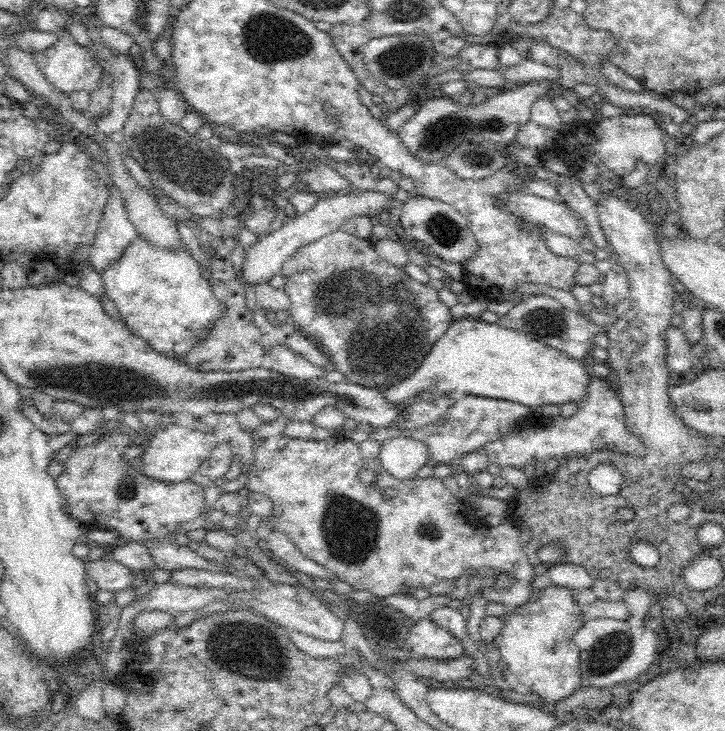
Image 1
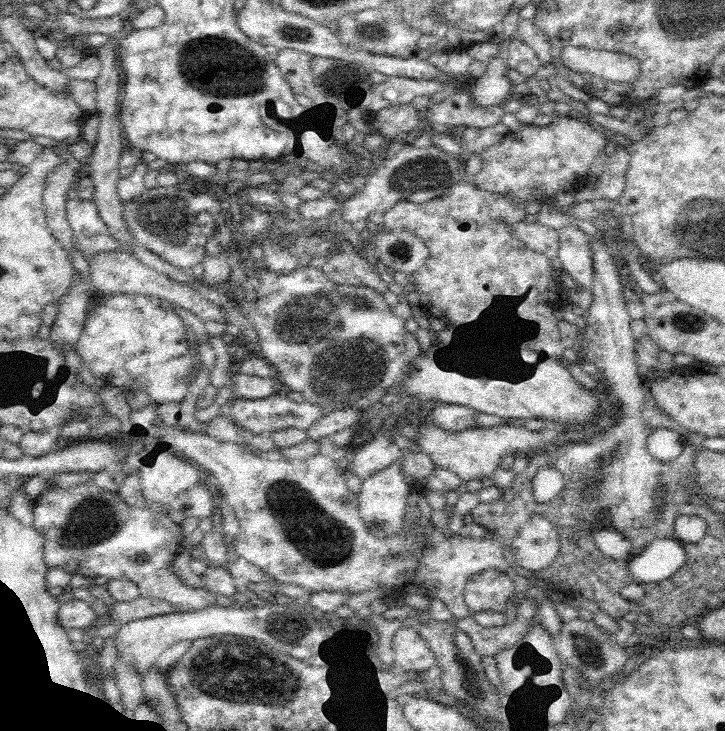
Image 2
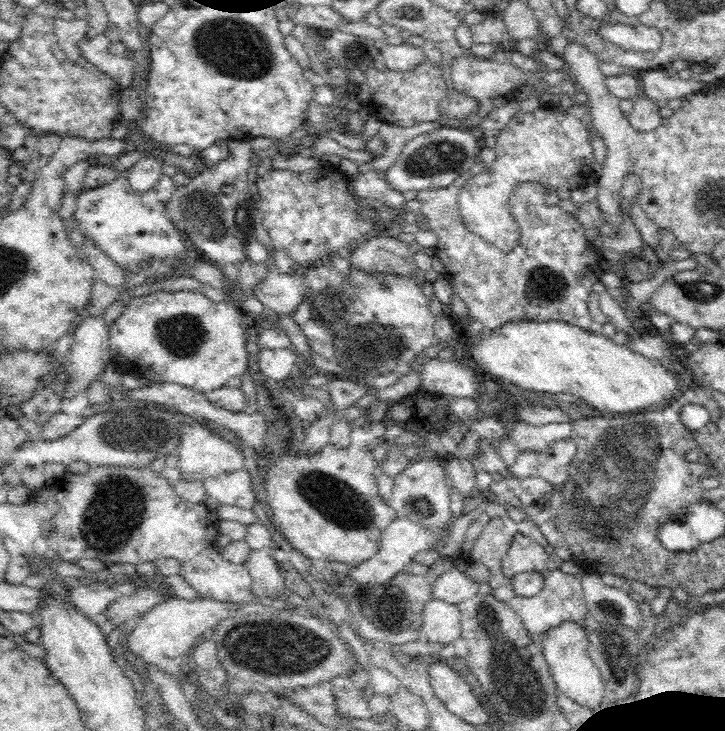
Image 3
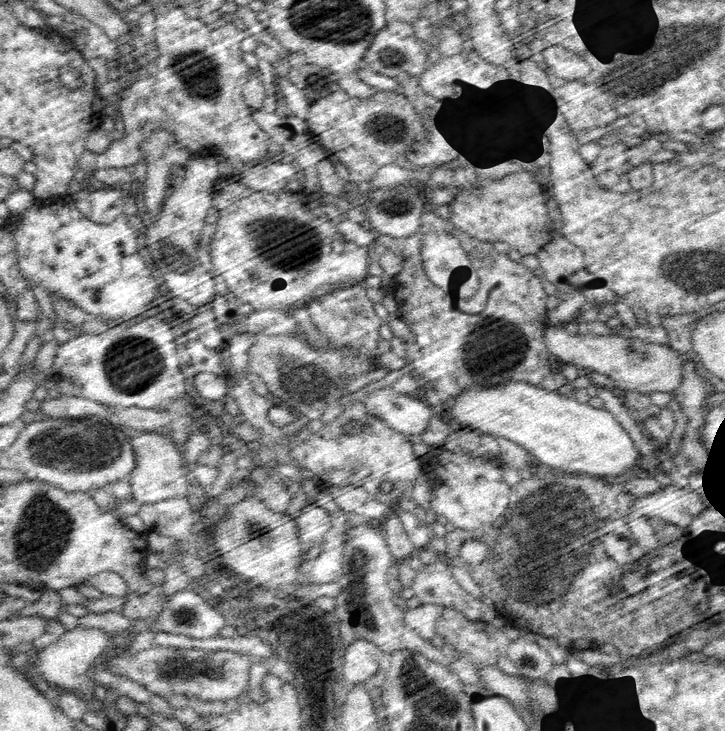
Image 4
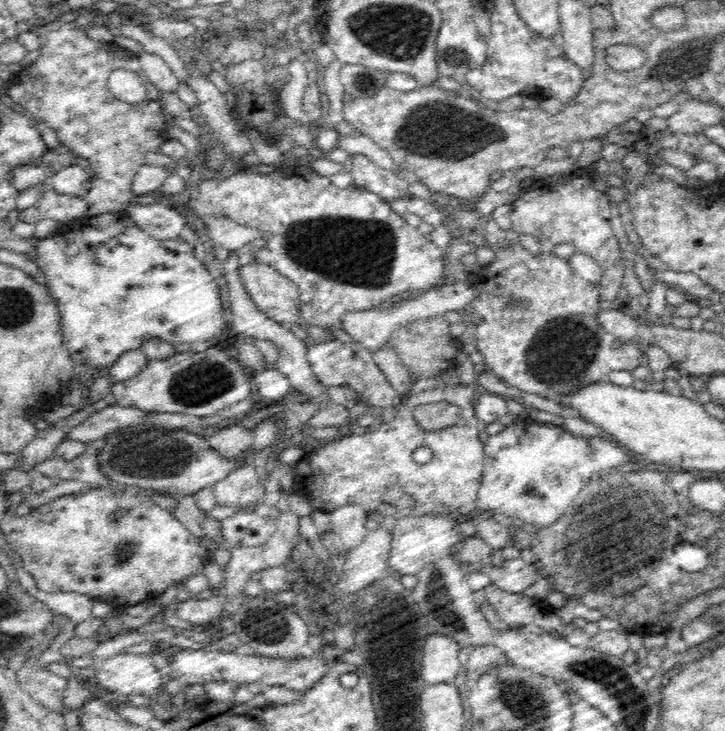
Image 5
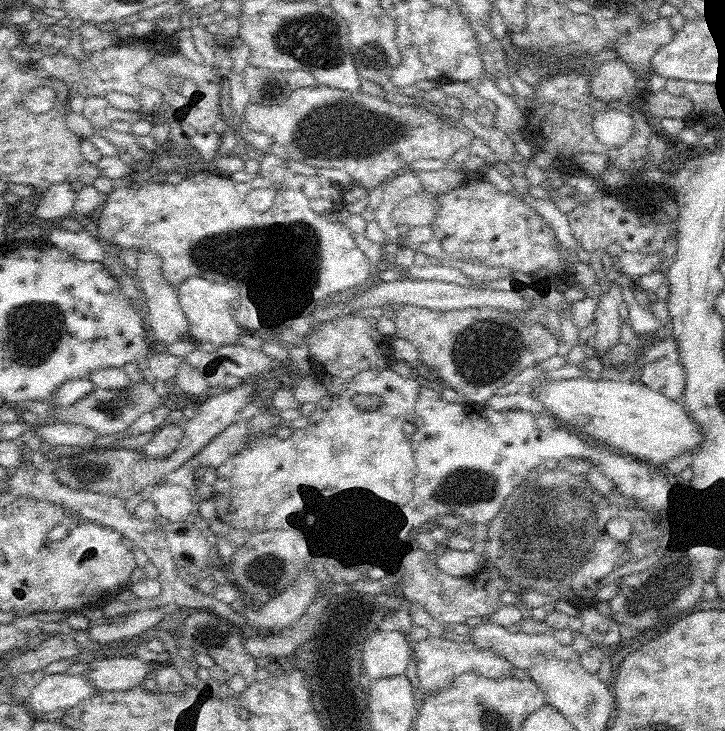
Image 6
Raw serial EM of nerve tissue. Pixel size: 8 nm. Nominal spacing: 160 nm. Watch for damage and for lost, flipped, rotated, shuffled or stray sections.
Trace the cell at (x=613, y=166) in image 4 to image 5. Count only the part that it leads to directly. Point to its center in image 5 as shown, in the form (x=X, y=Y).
(x=695, y=115)

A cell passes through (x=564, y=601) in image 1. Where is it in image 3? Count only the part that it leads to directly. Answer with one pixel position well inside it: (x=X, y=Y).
(x=566, y=649)

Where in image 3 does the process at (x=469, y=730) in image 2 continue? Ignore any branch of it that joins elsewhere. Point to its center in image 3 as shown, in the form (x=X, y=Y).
(x=455, y=694)

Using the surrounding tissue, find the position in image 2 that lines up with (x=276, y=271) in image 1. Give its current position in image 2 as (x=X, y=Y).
(x=233, y=298)

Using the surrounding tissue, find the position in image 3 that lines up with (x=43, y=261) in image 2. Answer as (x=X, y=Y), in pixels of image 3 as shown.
(x=64, y=248)

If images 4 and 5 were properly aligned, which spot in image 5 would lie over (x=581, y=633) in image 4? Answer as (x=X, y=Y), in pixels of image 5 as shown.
(x=657, y=620)

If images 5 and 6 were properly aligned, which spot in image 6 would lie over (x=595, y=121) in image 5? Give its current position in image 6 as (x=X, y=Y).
(x=501, y=109)

